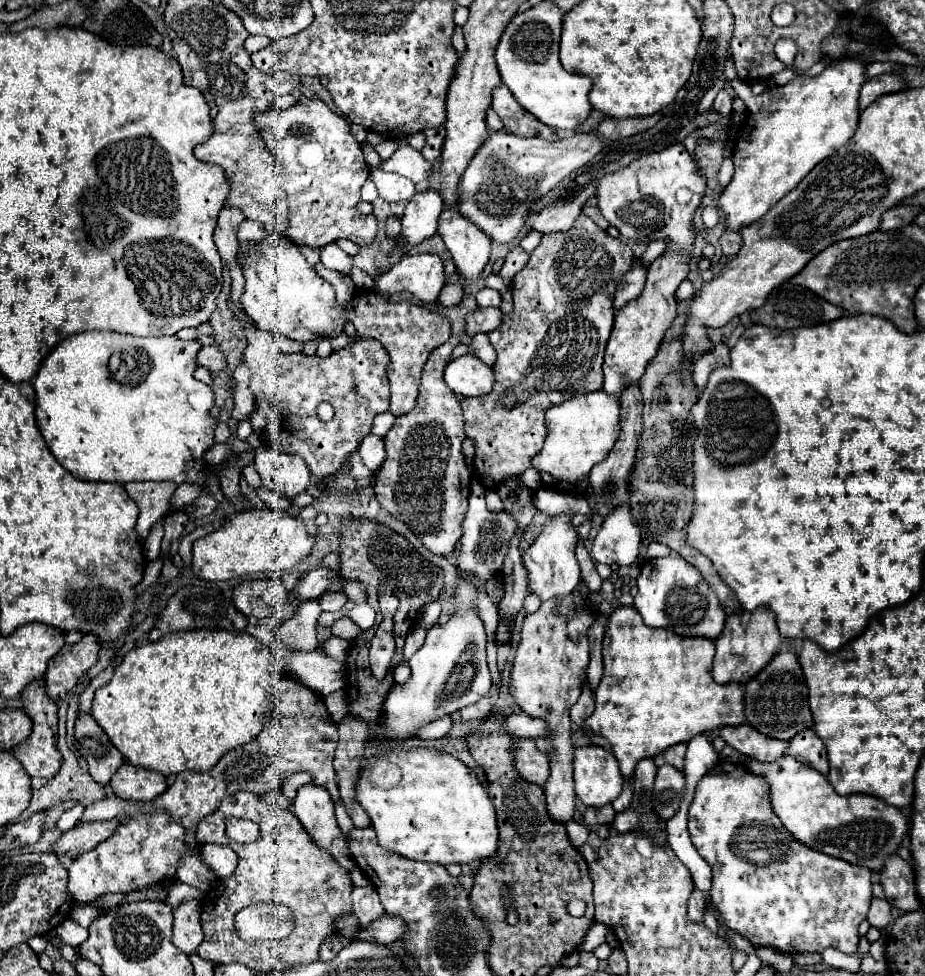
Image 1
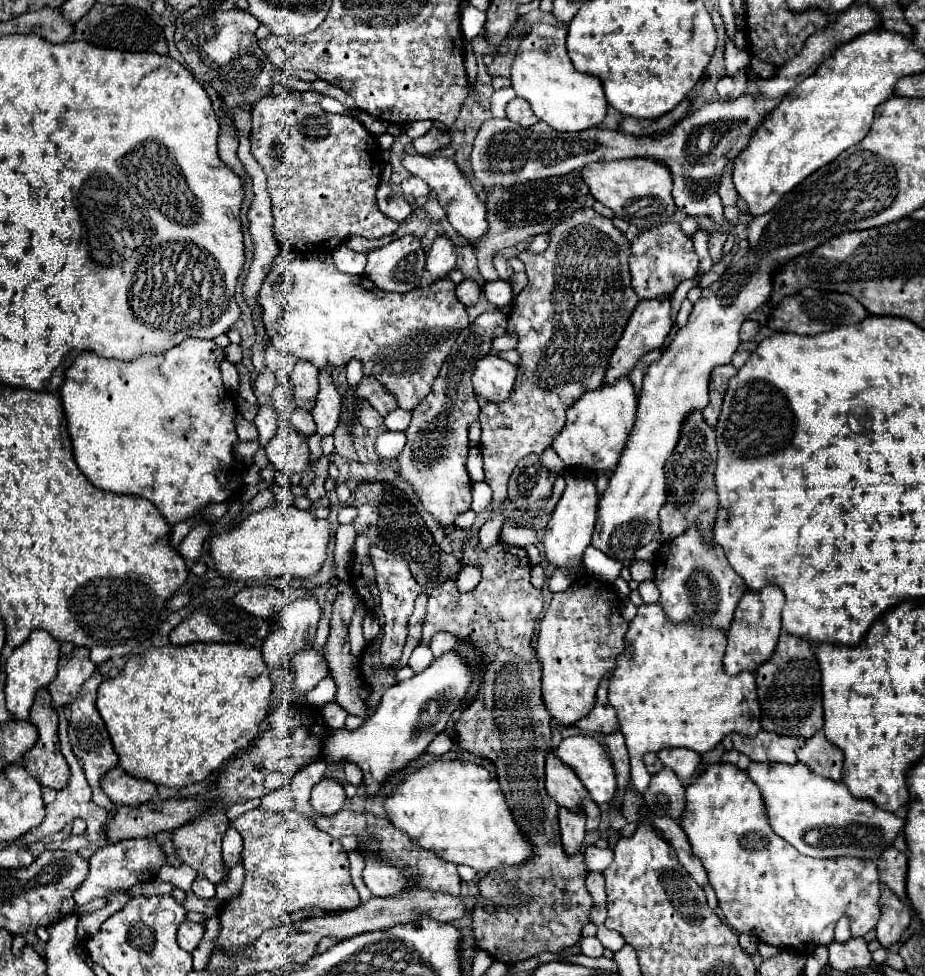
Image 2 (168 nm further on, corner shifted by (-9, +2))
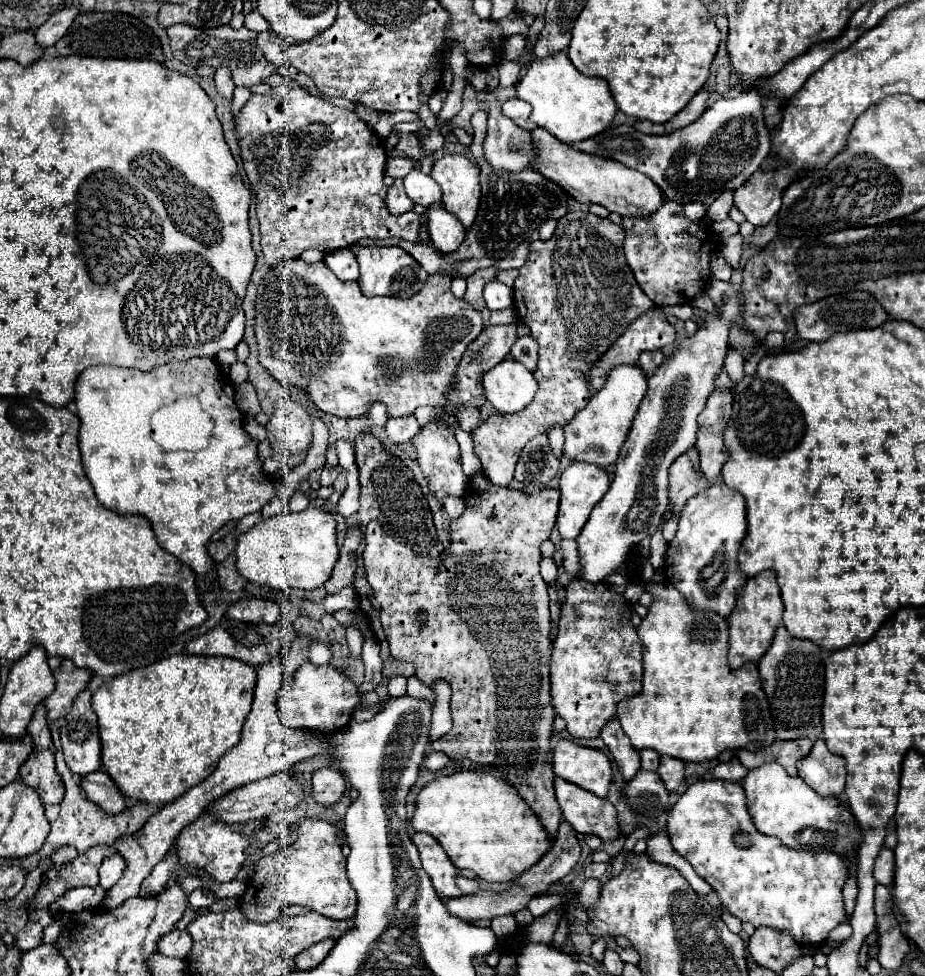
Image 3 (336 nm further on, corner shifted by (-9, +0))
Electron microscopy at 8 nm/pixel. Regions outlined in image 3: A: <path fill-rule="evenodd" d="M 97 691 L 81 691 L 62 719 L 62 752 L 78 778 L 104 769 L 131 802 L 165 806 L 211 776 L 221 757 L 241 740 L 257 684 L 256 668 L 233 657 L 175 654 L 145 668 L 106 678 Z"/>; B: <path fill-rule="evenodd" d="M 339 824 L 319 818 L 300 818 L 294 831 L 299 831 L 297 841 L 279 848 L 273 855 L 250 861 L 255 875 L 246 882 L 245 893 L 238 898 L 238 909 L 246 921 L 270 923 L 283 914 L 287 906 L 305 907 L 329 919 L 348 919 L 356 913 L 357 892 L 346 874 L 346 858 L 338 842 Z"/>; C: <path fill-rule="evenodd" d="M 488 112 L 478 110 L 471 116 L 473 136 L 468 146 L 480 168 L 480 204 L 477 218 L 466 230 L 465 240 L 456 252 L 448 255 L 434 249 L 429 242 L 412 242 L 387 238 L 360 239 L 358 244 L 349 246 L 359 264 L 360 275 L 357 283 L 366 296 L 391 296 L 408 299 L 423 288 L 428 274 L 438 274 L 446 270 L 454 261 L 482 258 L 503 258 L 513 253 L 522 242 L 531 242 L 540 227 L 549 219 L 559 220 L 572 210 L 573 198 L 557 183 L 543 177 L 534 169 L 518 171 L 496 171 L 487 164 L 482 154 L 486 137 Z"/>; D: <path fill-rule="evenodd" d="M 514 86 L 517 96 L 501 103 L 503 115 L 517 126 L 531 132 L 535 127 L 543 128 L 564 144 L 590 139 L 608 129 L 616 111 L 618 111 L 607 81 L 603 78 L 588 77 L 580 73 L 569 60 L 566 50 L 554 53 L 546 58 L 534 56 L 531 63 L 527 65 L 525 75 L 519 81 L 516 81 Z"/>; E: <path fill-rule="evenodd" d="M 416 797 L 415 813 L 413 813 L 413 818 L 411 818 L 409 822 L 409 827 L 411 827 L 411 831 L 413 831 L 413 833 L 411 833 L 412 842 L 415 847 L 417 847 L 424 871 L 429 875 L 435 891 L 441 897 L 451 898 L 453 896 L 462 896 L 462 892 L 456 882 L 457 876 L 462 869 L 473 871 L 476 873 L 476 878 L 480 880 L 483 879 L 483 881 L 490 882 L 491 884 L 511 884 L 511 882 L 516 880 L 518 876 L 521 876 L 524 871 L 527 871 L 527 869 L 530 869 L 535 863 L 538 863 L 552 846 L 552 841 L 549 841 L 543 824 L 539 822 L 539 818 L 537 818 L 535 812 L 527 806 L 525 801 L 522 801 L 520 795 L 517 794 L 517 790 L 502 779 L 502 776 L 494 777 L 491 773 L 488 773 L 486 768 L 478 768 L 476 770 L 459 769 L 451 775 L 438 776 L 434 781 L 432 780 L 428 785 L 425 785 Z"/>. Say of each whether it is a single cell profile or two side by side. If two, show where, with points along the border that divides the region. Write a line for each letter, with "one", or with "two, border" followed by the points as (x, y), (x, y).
A: two, border (92, 693), (89, 704), (97, 719), (98, 735), (100, 738), (100, 760), (103, 768)
B: one
C: two, border (358, 244), (400, 246), (428, 273)
D: two, border (516, 97), (525, 100), (531, 106), (529, 117), (535, 126)
E: two, border (413, 832), (422, 831), (430, 834), (459, 870)

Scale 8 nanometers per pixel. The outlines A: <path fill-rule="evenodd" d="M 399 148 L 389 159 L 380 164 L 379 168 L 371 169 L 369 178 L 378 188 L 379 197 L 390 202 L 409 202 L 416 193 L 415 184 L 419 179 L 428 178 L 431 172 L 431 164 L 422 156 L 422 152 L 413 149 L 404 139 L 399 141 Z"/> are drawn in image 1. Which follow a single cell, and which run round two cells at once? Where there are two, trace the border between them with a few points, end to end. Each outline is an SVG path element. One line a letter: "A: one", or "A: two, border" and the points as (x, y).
A: two, border (380, 168), (384, 171), (403, 175), (415, 183)

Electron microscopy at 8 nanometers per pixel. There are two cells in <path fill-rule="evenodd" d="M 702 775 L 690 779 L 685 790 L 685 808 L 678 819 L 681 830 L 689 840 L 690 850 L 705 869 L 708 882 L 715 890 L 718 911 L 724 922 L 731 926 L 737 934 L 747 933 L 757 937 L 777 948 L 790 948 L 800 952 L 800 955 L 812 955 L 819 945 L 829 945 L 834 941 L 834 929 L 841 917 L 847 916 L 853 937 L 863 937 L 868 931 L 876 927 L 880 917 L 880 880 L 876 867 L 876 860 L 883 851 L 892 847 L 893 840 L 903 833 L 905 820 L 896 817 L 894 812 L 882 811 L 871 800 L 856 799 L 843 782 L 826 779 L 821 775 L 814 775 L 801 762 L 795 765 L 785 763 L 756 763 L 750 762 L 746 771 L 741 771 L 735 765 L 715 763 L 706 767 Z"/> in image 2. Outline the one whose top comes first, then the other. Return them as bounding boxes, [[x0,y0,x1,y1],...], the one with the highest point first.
[[678,763,880,955],[746,762,905,862]]

